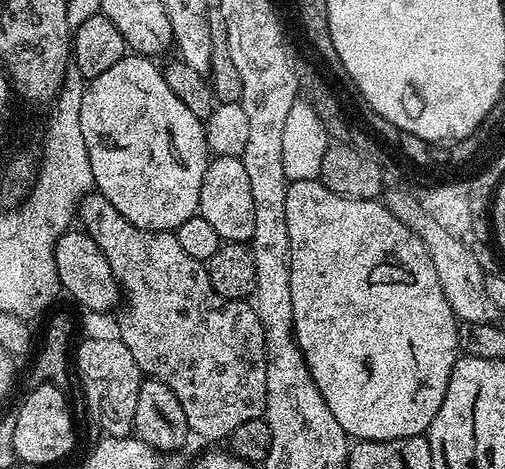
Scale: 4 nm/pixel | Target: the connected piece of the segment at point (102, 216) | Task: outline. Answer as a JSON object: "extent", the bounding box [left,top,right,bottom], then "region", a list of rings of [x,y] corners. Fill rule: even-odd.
{"extent":[79,190,267,441],"region":[[[96,190],[88,192],[81,199],[79,224],[83,231],[95,242],[95,246],[99,246],[99,250],[103,250],[103,254],[107,258],[118,284],[121,285],[123,307],[120,309],[120,312],[122,311],[121,317],[117,320],[117,328],[121,331],[118,332],[120,340],[125,343],[127,350],[131,350],[131,358],[135,358],[139,370],[146,377],[163,382],[171,388],[175,398],[179,398],[179,406],[183,406],[183,414],[187,414],[187,426],[190,433],[194,437],[202,436],[205,440],[224,441],[241,423],[262,419],[265,414],[265,403],[267,402],[267,362],[265,361],[263,326],[259,322],[256,307],[249,300],[232,300],[231,298],[220,296],[215,290],[215,286],[211,286],[208,267],[202,261],[191,258],[191,254],[186,254],[179,247],[179,242],[173,232],[148,232],[131,222],[127,222],[127,218],[123,218],[123,214],[119,214],[119,210],[115,210],[115,206],[111,206],[111,202],[107,202],[107,198]]]}

